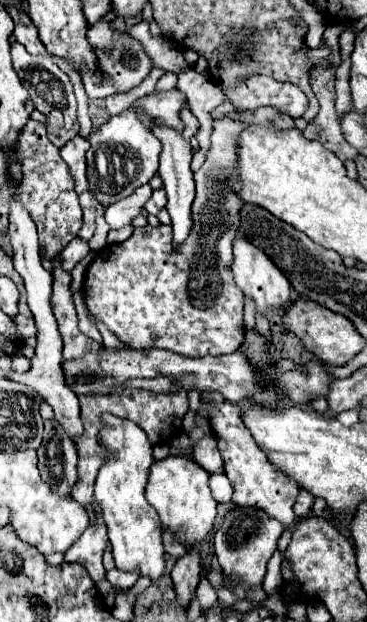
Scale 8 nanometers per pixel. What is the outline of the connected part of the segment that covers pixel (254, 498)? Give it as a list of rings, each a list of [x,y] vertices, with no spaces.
[[[222,402],[222,404],[210,404],[210,426],[218,440],[218,450],[224,458],[224,474],[234,486],[232,502],[238,506],[256,506],[264,510],[268,516],[282,522],[288,530],[292,530],[298,522],[292,506],[298,498],[298,484],[290,480],[286,474],[282,474],[268,458],[266,454],[256,446],[254,438],[248,434],[248,428],[242,422],[242,412],[248,404],[236,402]]]

